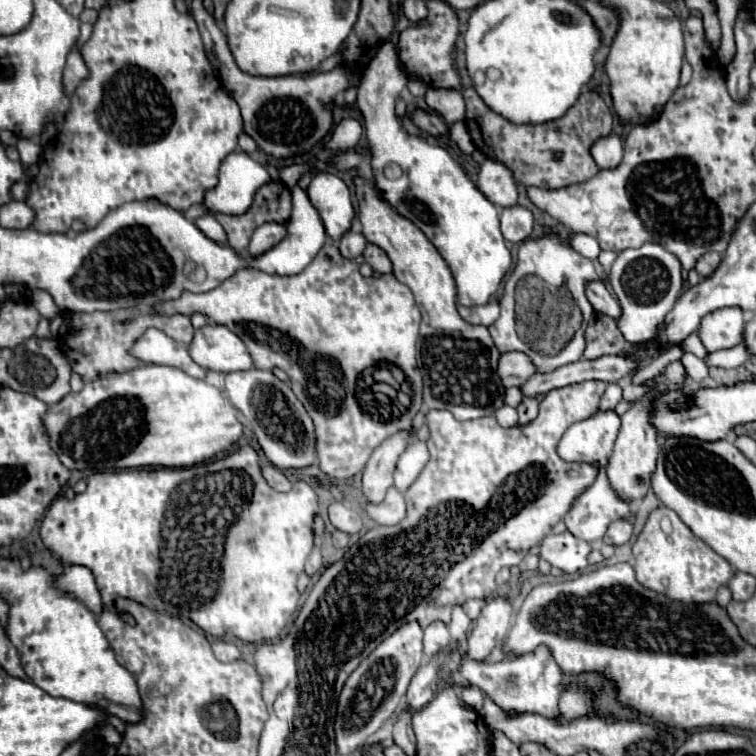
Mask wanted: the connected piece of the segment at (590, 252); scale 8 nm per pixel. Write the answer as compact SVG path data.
M579 233L579 235L575 235L575 237L571 239L571 247L573 247L577 253L585 255L587 259L597 259L597 255L601 253L601 247L599 247L597 239L593 239L591 235L583 235L583 233Z

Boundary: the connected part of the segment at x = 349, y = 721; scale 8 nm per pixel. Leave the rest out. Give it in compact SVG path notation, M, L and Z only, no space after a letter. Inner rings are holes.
M417 621L405 623L401 625L393 635L389 635L385 641L381 641L375 651L361 661L361 665L349 675L341 697L339 697L339 707L337 707L337 719L335 719L335 735L337 735L337 749L341 755L351 755L353 751L357 751L357 747L361 747L361 743L365 743L365 739L371 739L371 735L389 719L393 717L395 709L403 703L405 699L405 691L411 683L411 677L415 675L419 663L421 663L421 655L423 655L423 629Z

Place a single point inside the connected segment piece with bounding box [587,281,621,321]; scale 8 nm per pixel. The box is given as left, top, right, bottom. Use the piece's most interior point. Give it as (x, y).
(602, 301)

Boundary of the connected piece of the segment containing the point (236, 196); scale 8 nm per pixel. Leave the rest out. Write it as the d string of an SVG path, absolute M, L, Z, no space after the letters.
M233 151L229 153L223 163L221 163L221 169L219 169L219 183L217 187L209 189L205 193L205 199L203 199L203 205L211 211L211 213L225 213L225 215L241 215L245 213L251 203L253 203L253 195L257 191L257 187L269 183L271 177L269 173L265 171L263 165L255 163L245 151Z

